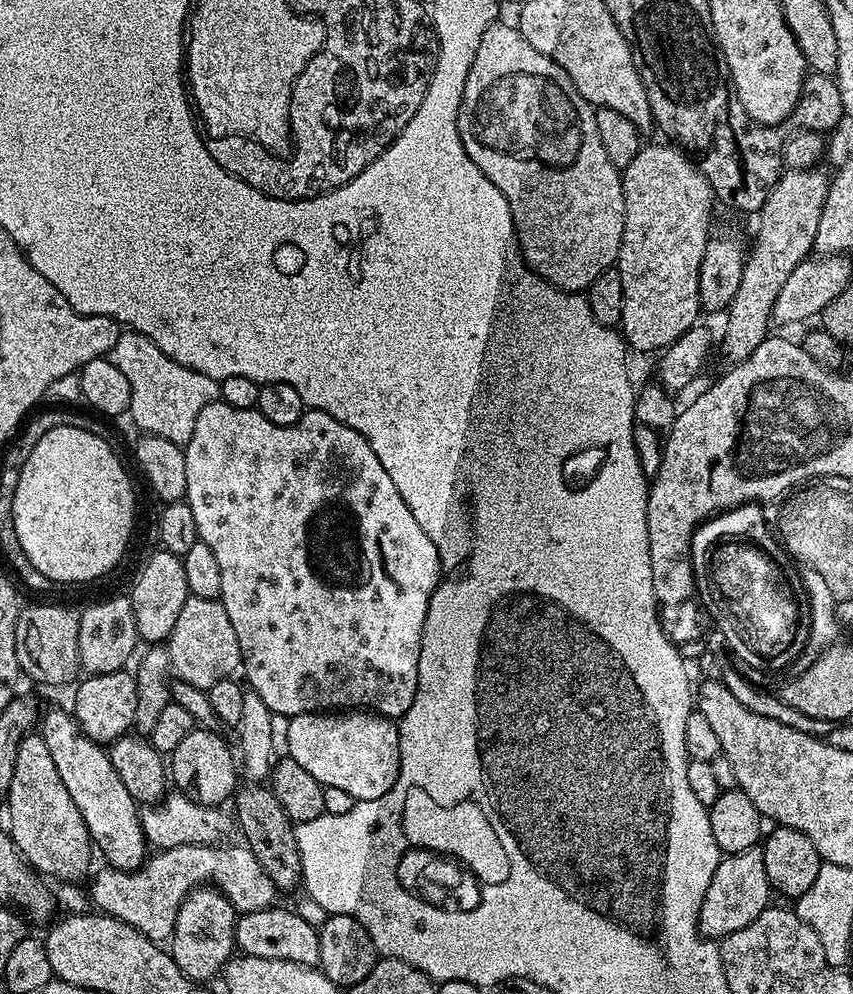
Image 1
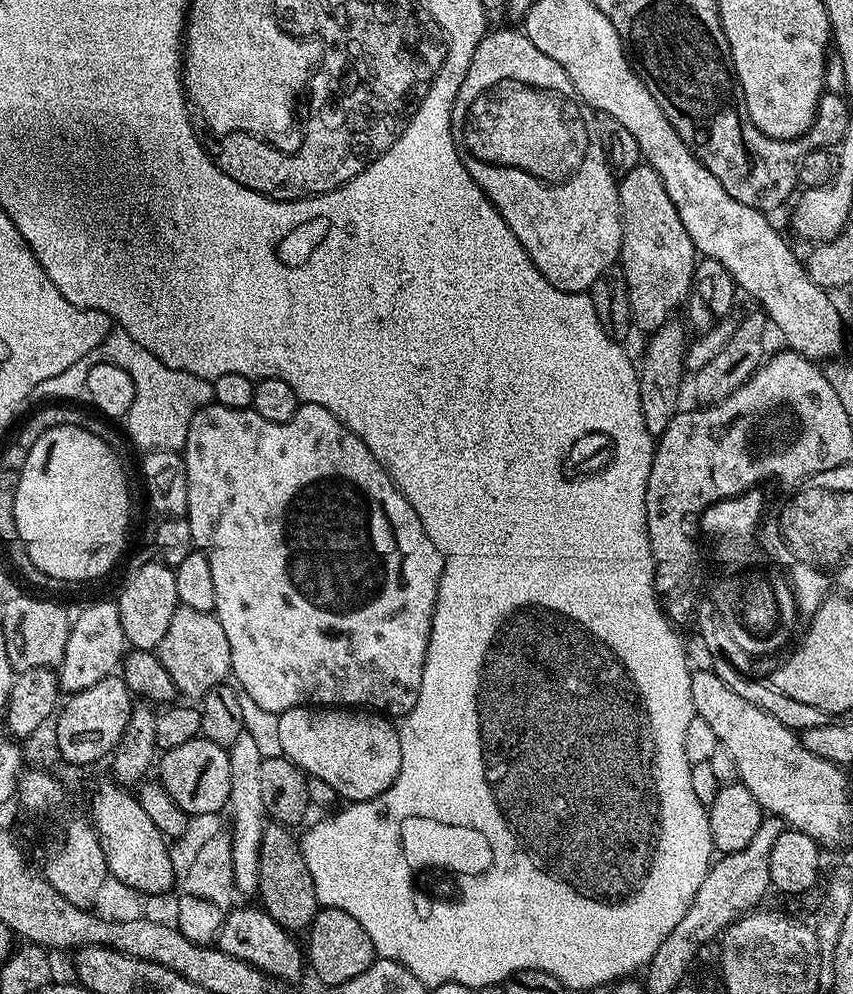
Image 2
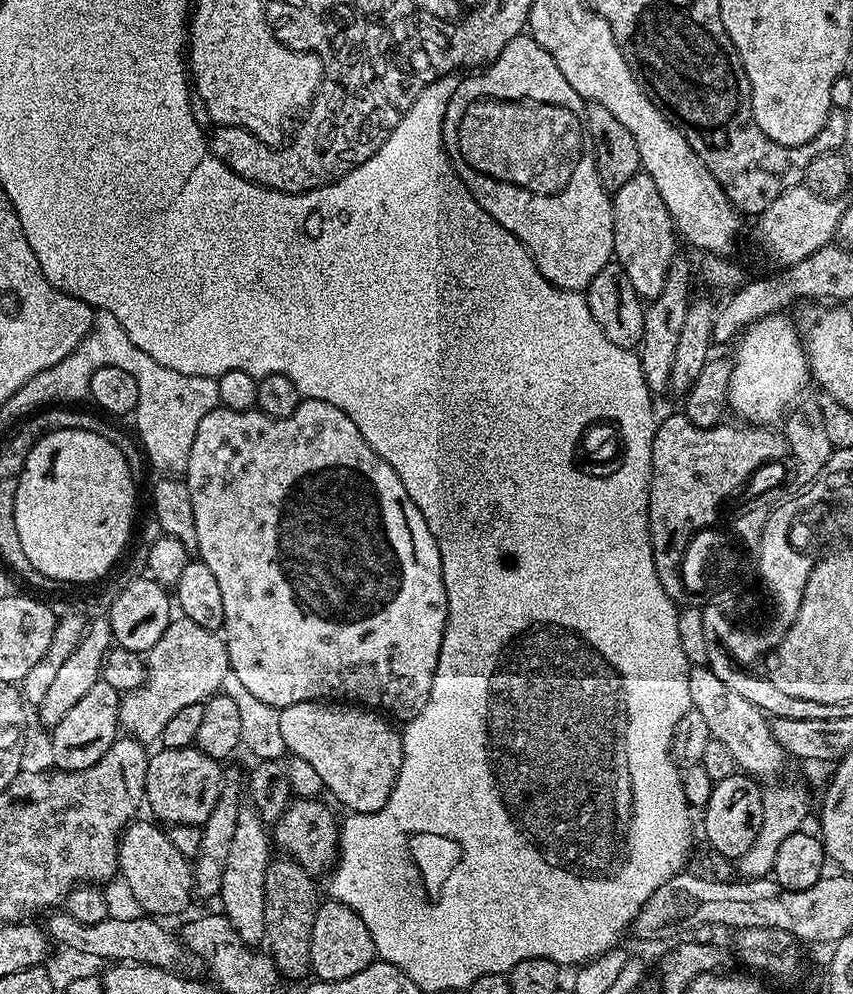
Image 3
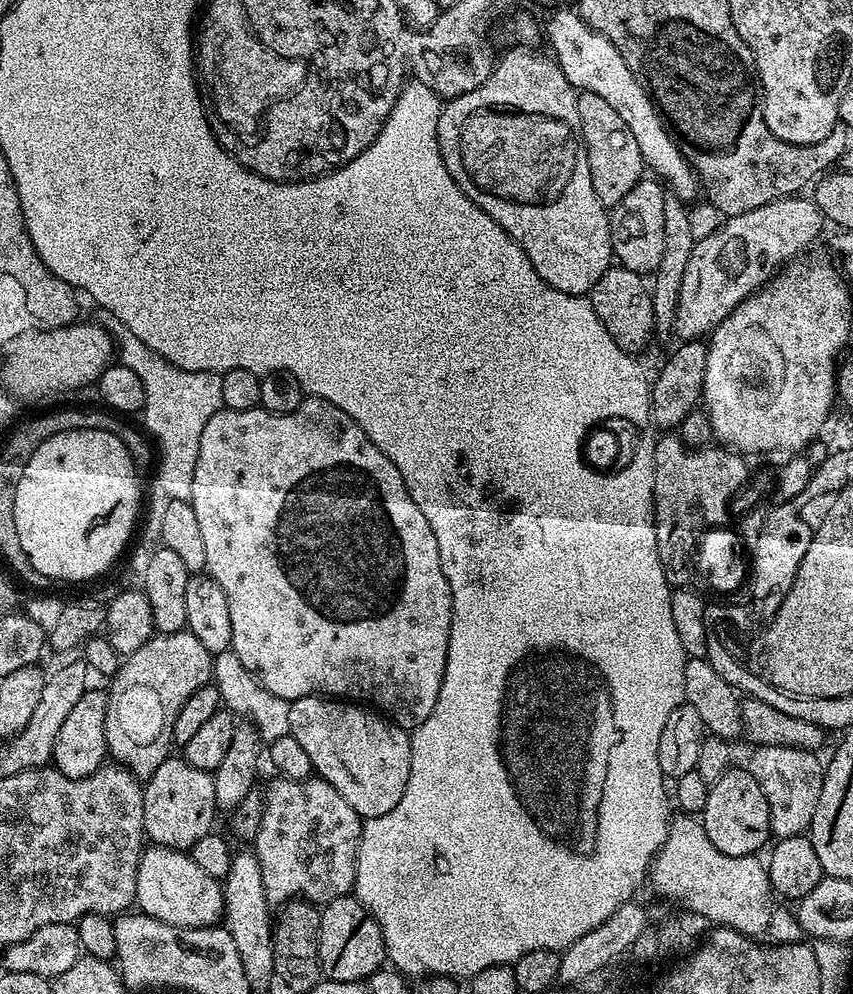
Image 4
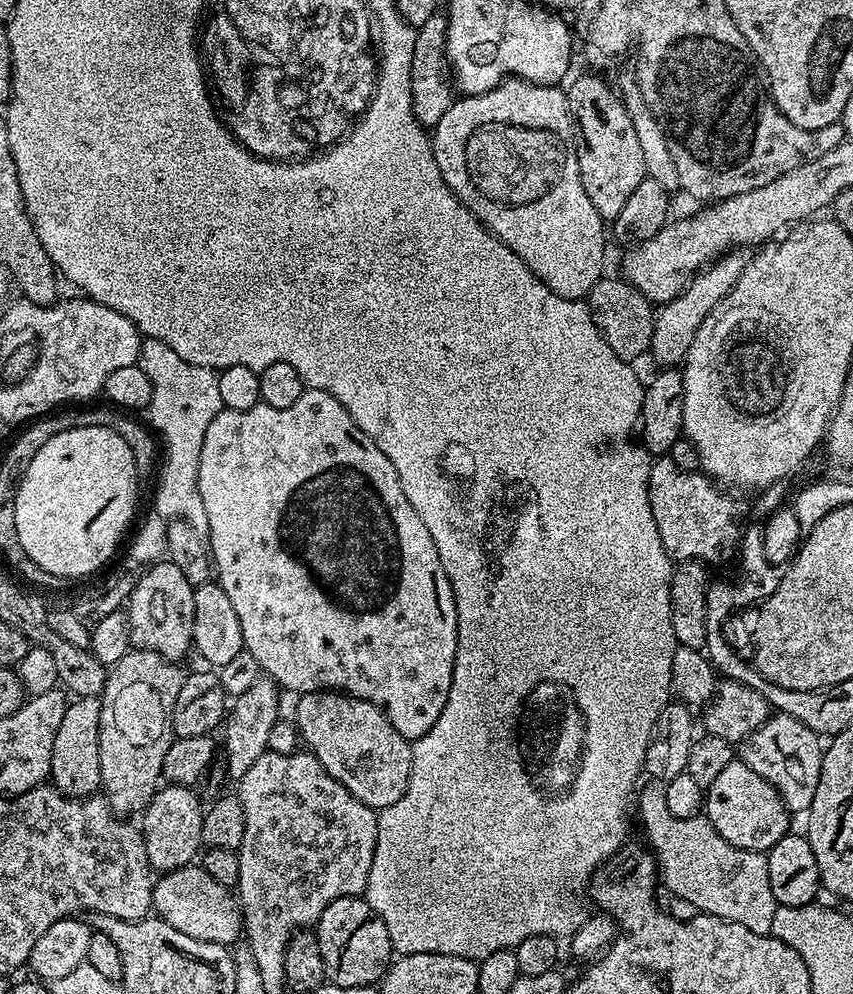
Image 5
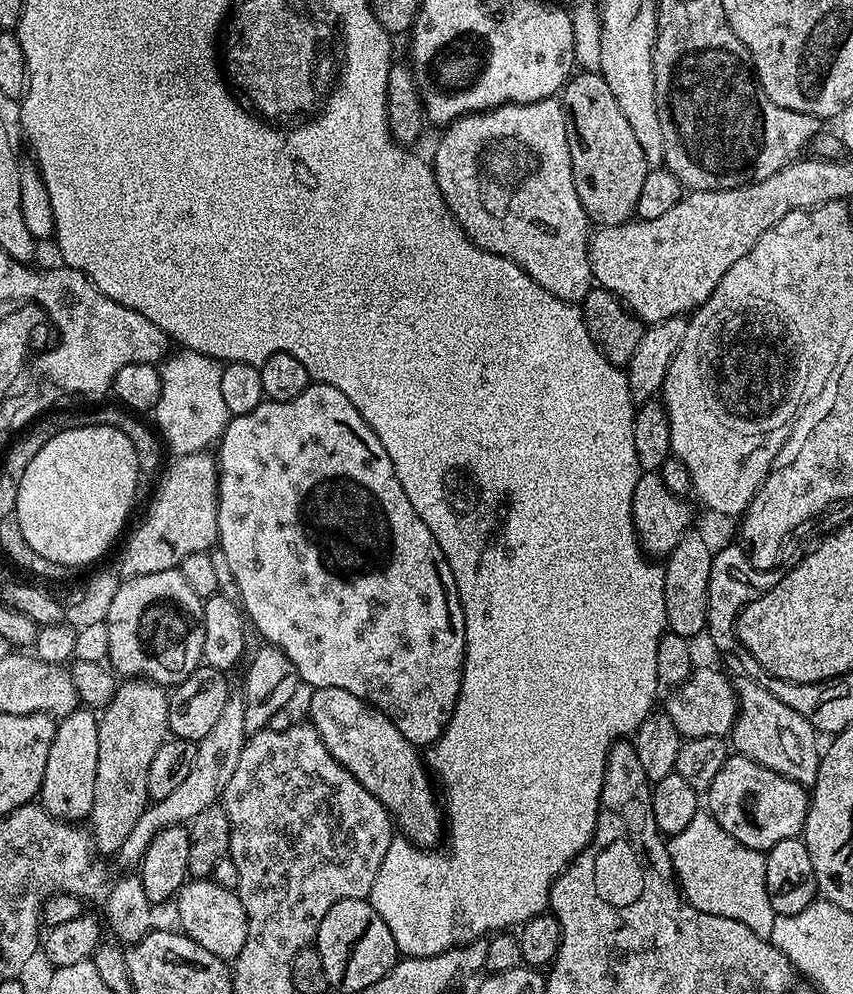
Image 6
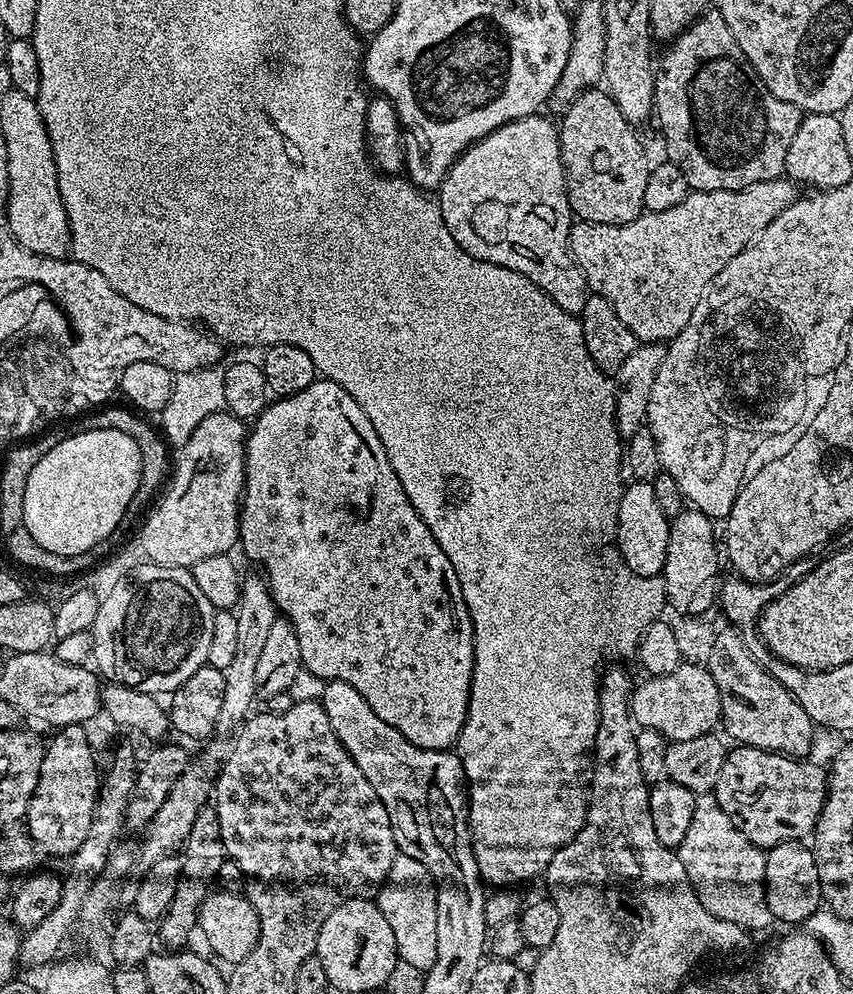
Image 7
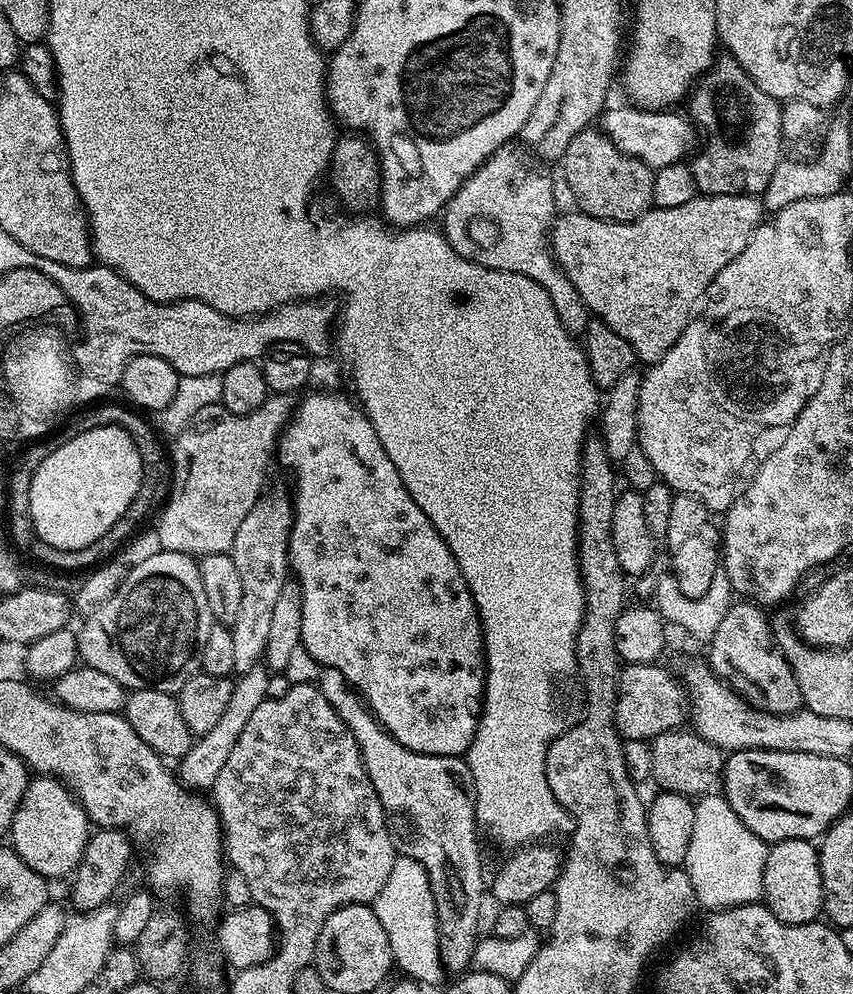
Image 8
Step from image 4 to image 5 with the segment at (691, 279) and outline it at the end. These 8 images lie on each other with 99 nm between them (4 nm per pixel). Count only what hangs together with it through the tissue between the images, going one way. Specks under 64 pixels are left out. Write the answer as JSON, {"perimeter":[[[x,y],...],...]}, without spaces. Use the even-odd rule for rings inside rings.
{"perimeter":[[[733,250],[713,260],[693,276],[692,281],[684,287],[682,294],[678,294],[670,302],[661,304],[655,309],[656,321],[650,356],[660,363],[661,369],[675,368],[683,361],[690,350],[690,342],[694,342],[694,334],[698,334],[698,326],[702,326],[710,310],[714,310],[714,306],[718,306],[718,302],[726,298],[726,294],[730,294],[746,263],[745,257],[742,258],[740,255],[739,251]]]}

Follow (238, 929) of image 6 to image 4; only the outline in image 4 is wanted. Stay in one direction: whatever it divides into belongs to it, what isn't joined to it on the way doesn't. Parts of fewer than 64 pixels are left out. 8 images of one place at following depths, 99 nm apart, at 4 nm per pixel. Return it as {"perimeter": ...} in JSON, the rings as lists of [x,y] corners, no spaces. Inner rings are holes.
{"perimeter":[[[148,846],[141,852],[138,862],[136,904],[143,915],[158,918],[158,922],[166,922],[170,926],[210,928],[219,925],[224,915],[224,889],[221,881],[206,874],[187,851]]]}

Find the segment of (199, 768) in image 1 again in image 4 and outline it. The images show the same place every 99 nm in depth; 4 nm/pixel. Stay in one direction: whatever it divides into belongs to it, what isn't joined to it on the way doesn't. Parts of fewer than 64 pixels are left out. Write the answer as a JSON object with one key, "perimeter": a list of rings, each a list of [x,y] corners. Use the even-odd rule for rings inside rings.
{"perimeter":[[[169,758],[154,770],[154,774],[147,777],[142,788],[144,794],[144,835],[153,845],[162,848],[190,850],[204,835],[211,833],[218,809],[214,798],[214,782],[211,772],[198,770],[198,766],[190,766],[183,758]]]}

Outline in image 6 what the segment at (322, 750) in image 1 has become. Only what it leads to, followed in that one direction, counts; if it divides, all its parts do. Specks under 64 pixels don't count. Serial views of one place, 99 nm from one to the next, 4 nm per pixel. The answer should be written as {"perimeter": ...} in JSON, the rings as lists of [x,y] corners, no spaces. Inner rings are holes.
{"perimeter":[[[318,688],[311,699],[307,719],[318,730],[326,750],[330,750],[336,761],[382,802],[395,827],[399,831],[401,828],[407,839],[417,846],[435,845],[432,843],[439,838],[440,832],[442,836],[442,808],[433,777],[421,749],[411,744],[386,714],[350,694],[350,690]]]}

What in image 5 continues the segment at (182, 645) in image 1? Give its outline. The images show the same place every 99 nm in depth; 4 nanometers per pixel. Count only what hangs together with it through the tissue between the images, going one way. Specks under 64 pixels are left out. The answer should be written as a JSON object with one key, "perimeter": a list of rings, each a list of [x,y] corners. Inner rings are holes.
{"perimeter":[[[130,650],[119,662],[107,669],[104,690],[100,700],[100,788],[112,811],[121,818],[143,813],[162,784],[162,762],[172,741],[172,711],[178,702],[178,690],[186,675],[179,663],[162,658],[157,652]]]}

